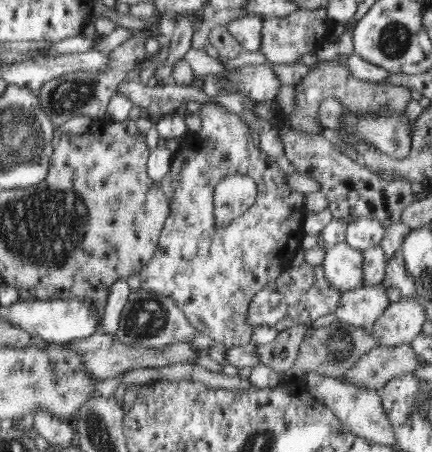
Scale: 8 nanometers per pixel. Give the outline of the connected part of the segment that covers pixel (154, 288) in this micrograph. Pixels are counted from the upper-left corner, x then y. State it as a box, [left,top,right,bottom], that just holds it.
[139,102,306,351]

